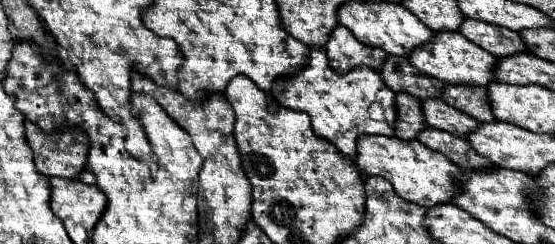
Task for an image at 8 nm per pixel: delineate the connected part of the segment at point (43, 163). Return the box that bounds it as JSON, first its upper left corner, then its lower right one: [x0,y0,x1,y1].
[26,121,88,179]

